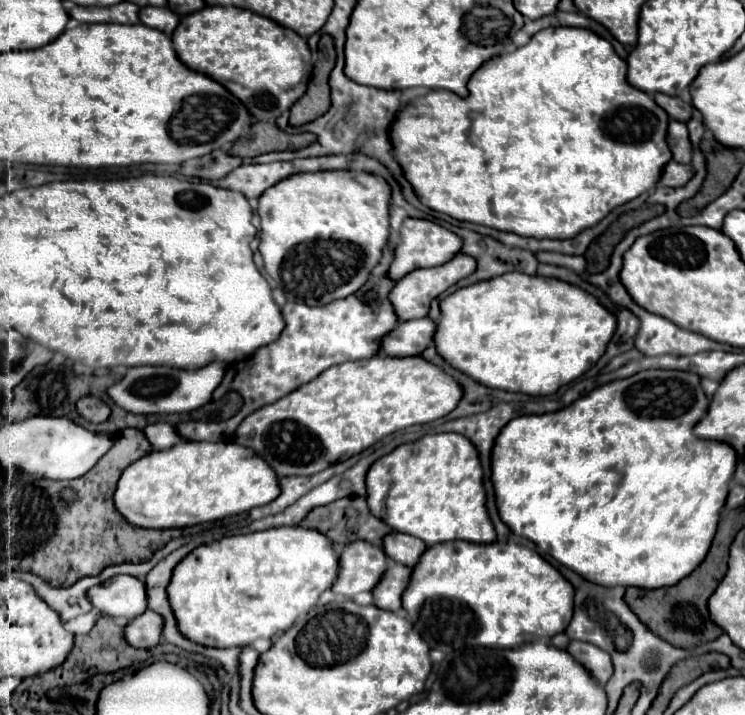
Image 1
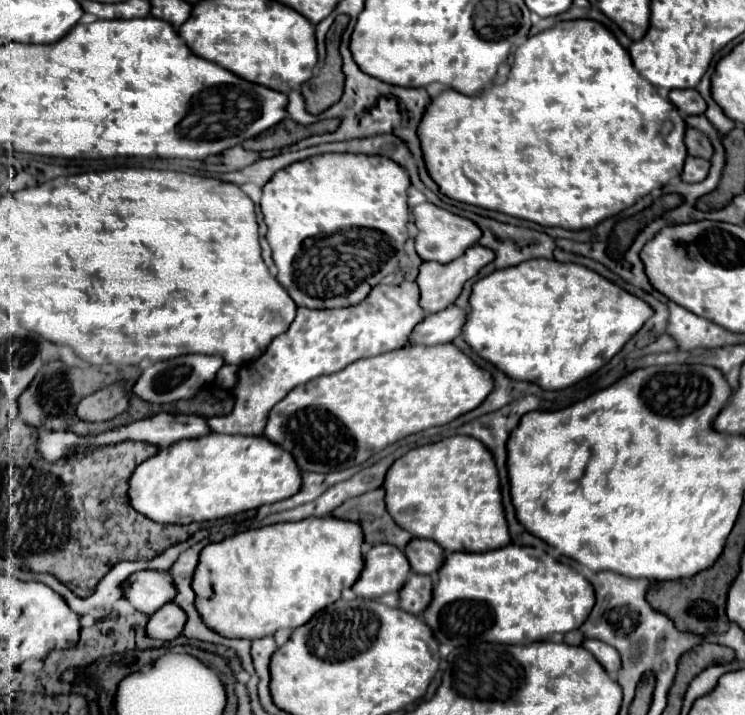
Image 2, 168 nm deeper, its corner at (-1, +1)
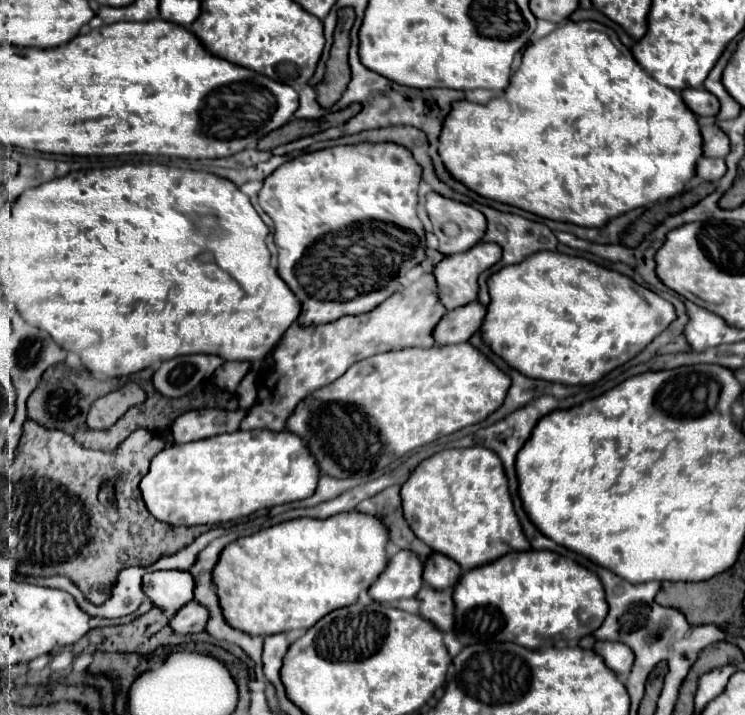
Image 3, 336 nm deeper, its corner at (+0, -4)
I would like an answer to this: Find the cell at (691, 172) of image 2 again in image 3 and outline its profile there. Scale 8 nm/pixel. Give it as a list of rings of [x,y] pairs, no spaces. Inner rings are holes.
[[[701,158],[697,164],[697,176],[709,182],[719,180],[725,174],[725,158]]]

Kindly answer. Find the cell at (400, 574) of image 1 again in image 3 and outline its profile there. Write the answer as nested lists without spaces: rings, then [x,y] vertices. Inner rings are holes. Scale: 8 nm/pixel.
[[[421,588],[417,594],[417,600],[421,602],[421,616],[429,622],[433,622],[439,630],[451,632],[455,626],[455,602],[451,596],[451,590],[433,590],[433,588]]]

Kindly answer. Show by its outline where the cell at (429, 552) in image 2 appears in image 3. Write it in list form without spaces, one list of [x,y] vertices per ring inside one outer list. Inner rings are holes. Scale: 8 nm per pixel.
[[[435,552],[425,562],[423,580],[427,586],[431,586],[435,590],[447,590],[447,588],[455,588],[461,574],[463,574],[463,568],[457,566],[457,562]]]

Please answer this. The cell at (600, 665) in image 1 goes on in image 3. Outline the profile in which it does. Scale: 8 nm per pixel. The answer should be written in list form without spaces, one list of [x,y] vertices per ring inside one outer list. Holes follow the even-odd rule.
[[[597,642],[593,648],[603,660],[605,664],[619,674],[621,680],[625,680],[633,668],[633,650],[629,650],[629,646],[625,646],[623,642]]]

